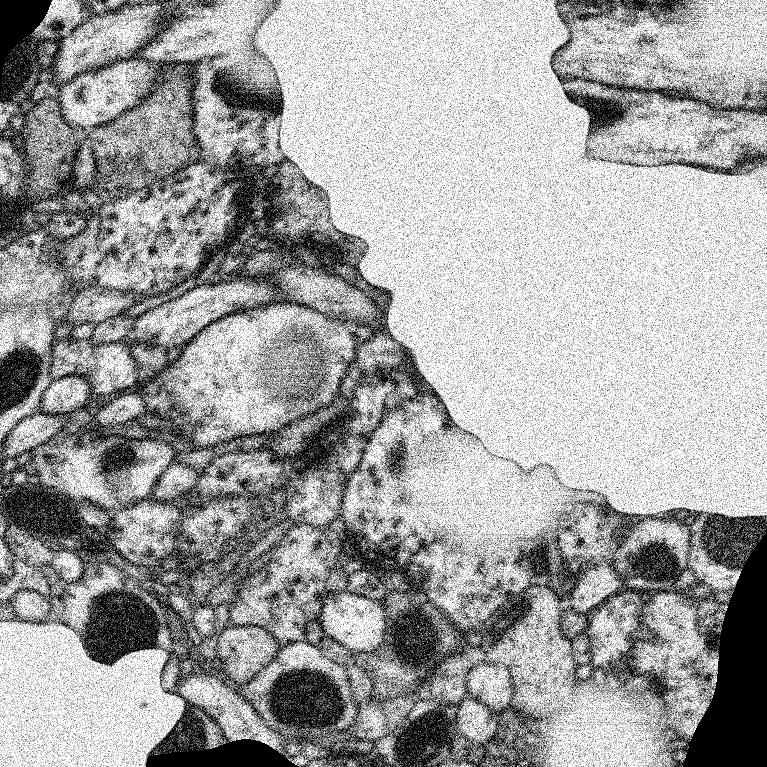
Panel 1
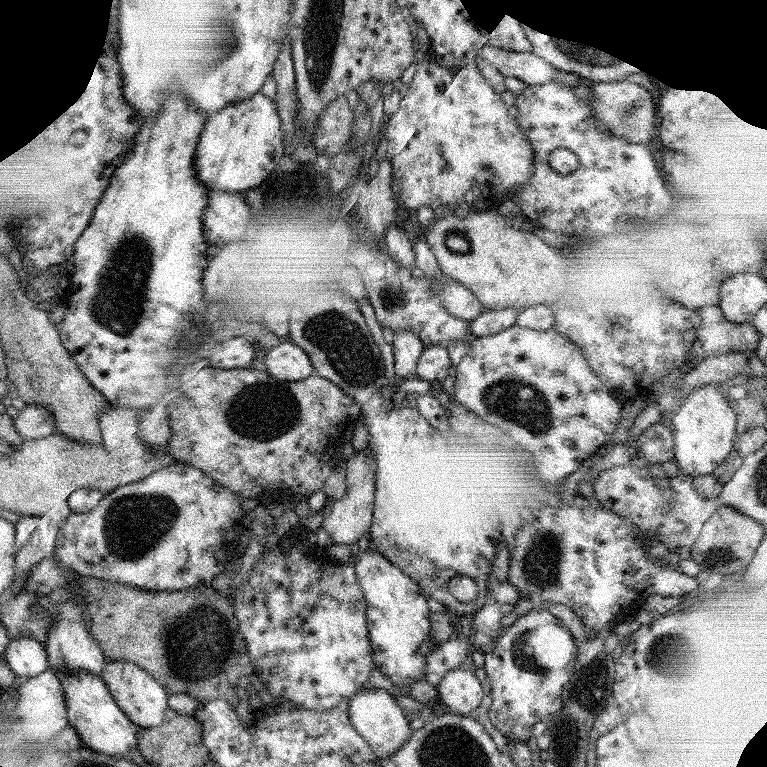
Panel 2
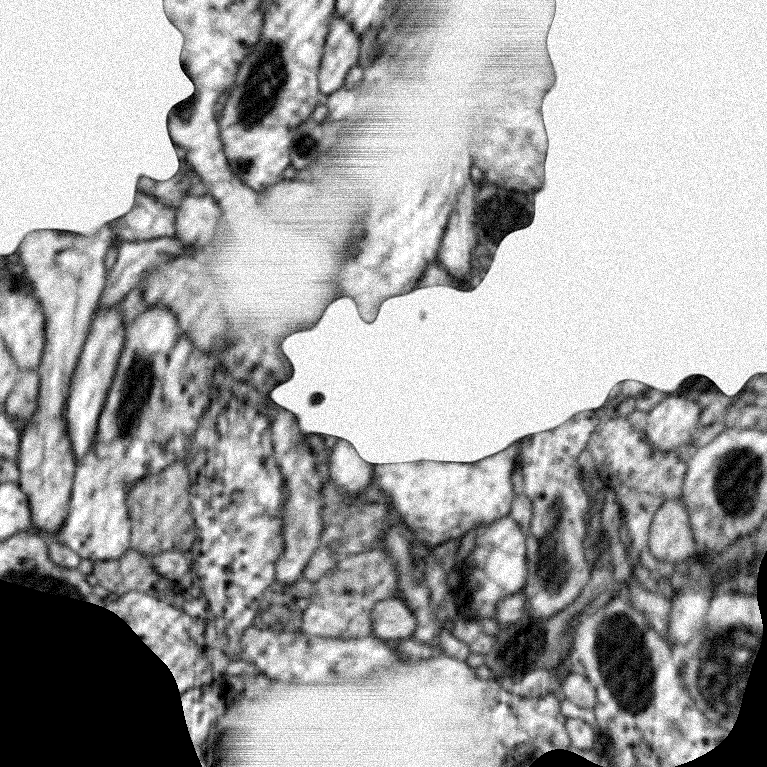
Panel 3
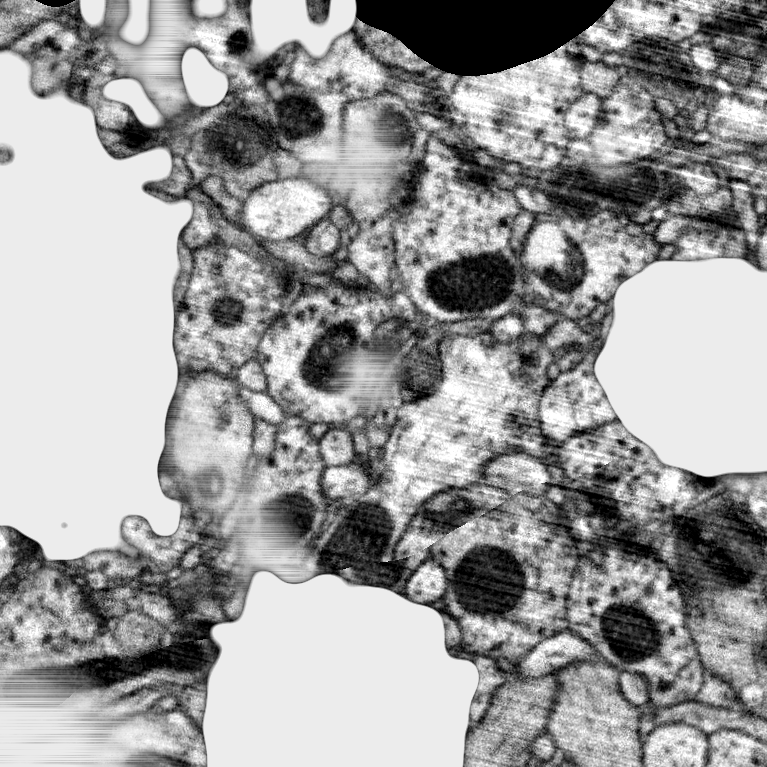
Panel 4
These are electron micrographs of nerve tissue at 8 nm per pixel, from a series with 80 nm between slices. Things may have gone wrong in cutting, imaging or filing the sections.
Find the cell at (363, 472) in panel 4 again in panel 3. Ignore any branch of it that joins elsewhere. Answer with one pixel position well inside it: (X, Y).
(454, 256)

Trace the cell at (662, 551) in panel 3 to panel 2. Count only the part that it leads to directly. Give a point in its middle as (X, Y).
(726, 544)

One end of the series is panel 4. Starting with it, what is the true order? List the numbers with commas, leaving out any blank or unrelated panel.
4, 2, 1, 3

